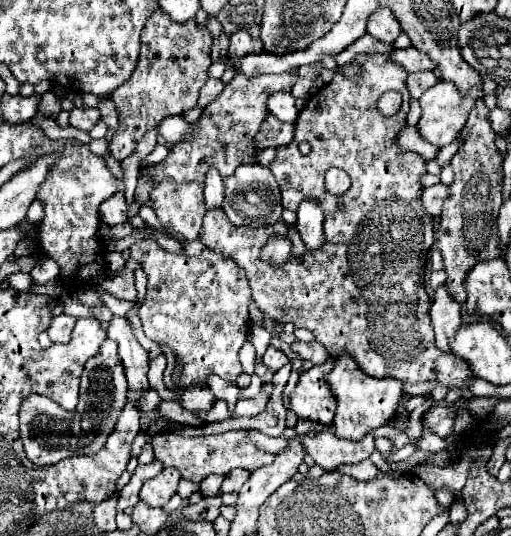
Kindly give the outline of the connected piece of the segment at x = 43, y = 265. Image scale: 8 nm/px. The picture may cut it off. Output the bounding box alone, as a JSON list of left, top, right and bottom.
[31,258,59,284]

